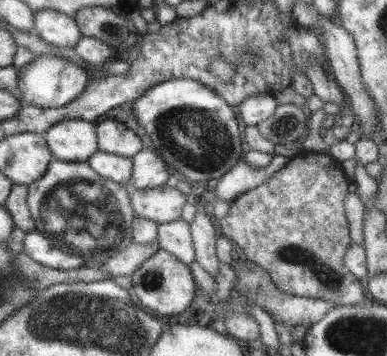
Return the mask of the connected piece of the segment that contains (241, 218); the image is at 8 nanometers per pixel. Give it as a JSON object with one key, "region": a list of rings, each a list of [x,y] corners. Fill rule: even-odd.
{"region":[[[307,151],[290,156],[288,162],[283,165],[281,169],[275,171],[271,177],[265,179],[263,183],[256,185],[253,189],[249,189],[249,191],[245,191],[245,193],[241,193],[239,197],[235,197],[235,199],[230,201],[227,215],[220,219],[217,227],[219,235],[225,236],[232,241],[236,250],[238,250],[243,257],[242,259],[248,260],[249,262],[262,267],[269,274],[270,280],[274,283],[276,288],[282,292],[299,297],[314,297],[315,299],[334,301],[337,305],[349,304],[350,306],[353,306],[356,304],[362,304],[368,300],[364,281],[357,277],[353,277],[342,262],[346,249],[351,244],[351,240],[349,239],[349,229],[347,228],[347,218],[345,218],[345,209],[343,208],[343,200],[348,193],[347,186],[350,182],[351,180],[345,176],[340,167],[339,161],[331,158],[329,154]]]}

